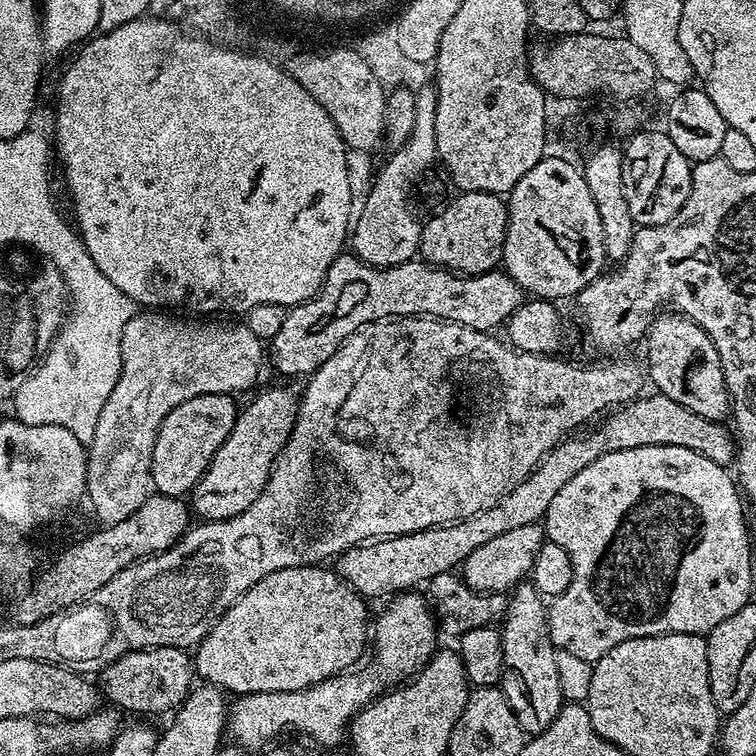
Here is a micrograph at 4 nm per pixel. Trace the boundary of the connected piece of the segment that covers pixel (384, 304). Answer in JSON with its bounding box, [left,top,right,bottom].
[270,254,526,377]

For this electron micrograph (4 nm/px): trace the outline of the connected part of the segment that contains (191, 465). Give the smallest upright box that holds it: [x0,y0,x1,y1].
[148,394,238,497]

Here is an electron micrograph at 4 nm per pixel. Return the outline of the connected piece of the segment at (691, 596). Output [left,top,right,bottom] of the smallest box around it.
[542,444,752,662]

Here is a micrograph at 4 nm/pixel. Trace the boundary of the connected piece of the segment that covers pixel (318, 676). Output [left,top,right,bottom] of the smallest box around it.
[194,566,370,694]

